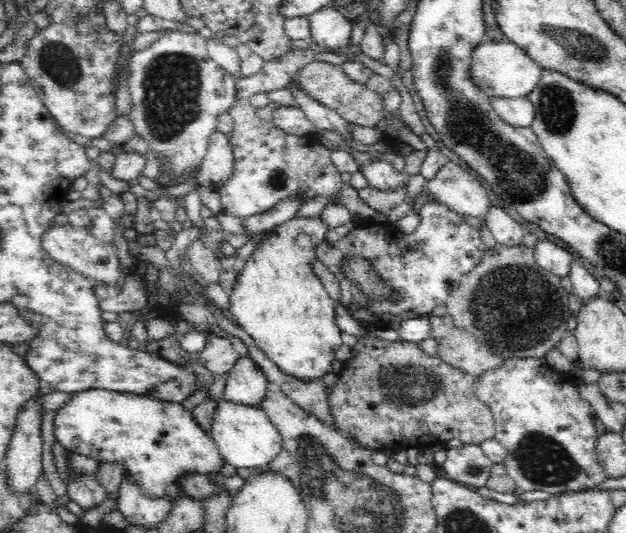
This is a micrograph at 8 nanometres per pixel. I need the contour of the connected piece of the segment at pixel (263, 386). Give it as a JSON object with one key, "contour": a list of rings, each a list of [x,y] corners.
{"contour":[[[249,356],[238,359],[225,385],[223,399],[242,405],[259,407],[267,393],[268,379],[260,366]]]}

